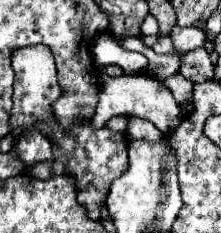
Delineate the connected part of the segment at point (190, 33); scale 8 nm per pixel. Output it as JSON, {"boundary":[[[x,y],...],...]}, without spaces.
{"boundary":[[[175,26],[169,36],[171,36],[171,40],[173,40],[173,44],[175,44],[179,54],[185,54],[191,48],[199,48],[199,46],[205,44],[205,34],[201,34],[199,28],[181,28],[181,26]]]}

